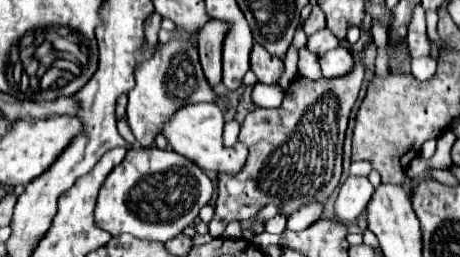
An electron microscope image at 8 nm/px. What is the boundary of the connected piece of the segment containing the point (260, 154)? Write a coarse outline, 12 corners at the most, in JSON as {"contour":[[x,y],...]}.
{"contour":[[363,66],[247,114],[209,234],[327,202]]}

